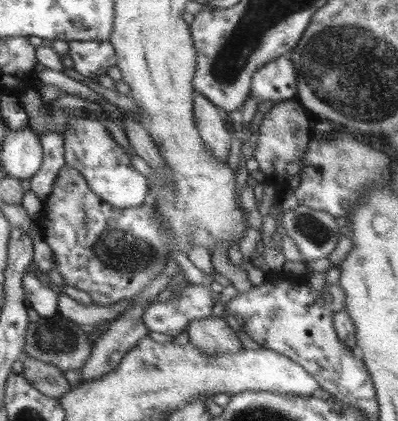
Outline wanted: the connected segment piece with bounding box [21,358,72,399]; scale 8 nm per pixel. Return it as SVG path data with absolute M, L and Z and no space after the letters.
M25 358L23 359L23 371L27 381L32 386L49 397L60 398L70 392L72 386L64 377L64 372L54 365L42 361Z

